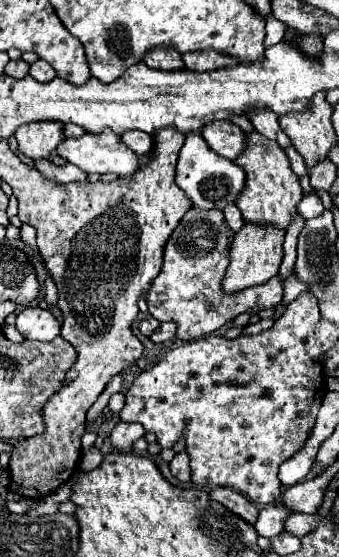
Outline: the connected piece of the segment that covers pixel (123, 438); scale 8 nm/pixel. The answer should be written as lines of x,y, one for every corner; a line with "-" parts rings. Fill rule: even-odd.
119,422
119,424
113,428
113,432
109,434
109,440
111,440
111,444
113,444
115,450
127,452
127,450
131,450
133,442
139,440
139,438
143,438
143,436
145,436
145,432
143,432
143,426
141,426
141,424

